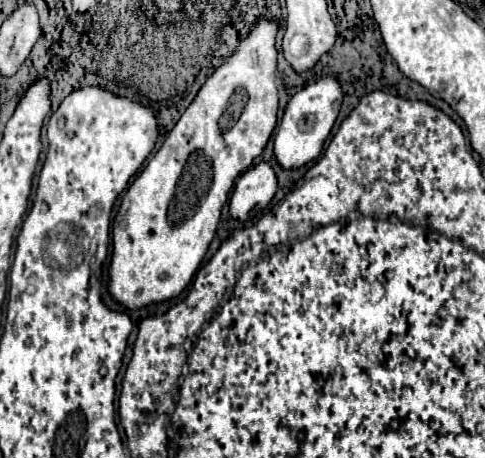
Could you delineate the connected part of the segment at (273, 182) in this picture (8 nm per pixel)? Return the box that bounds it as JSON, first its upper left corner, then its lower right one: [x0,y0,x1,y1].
[231,161,277,221]

